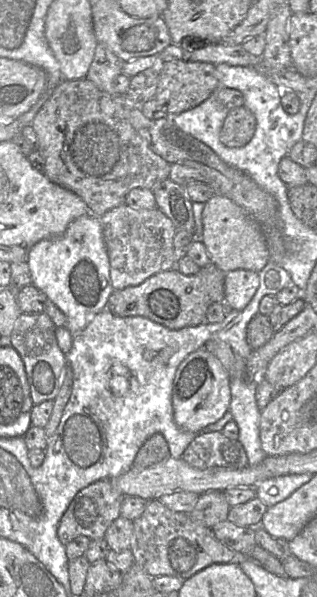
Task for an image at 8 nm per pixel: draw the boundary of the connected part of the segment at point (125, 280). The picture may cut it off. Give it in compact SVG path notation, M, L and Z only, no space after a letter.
M127 204L112 208L99 217L110 263L110 280L114 290L138 286L149 277L175 267L172 221L157 207L132 208Z

